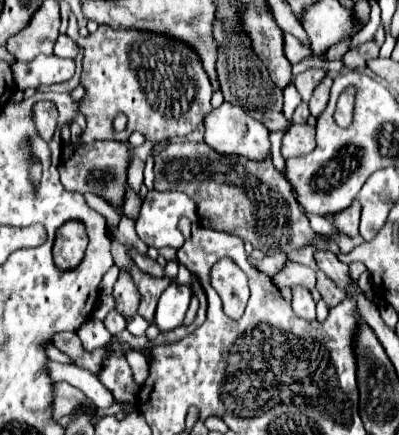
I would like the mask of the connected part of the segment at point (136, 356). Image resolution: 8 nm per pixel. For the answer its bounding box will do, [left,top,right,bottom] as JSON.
[124,350,148,387]

